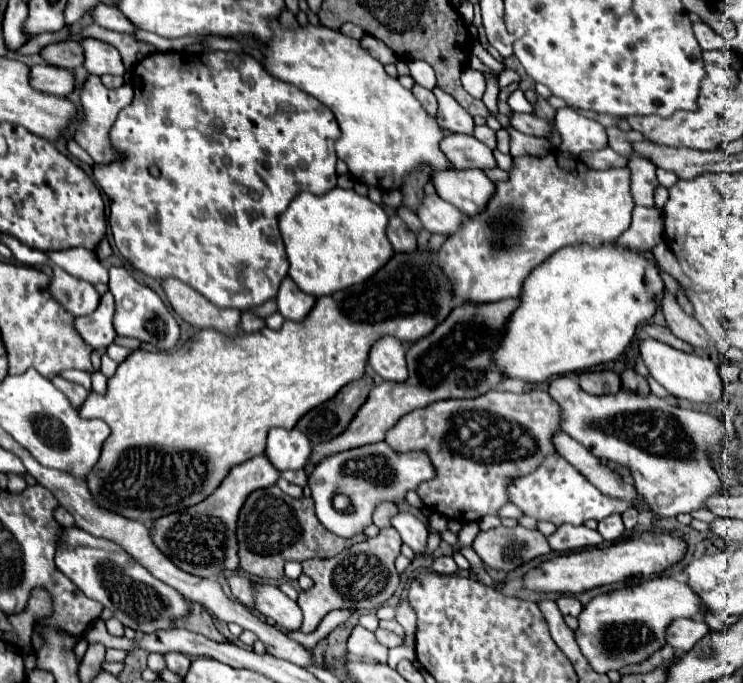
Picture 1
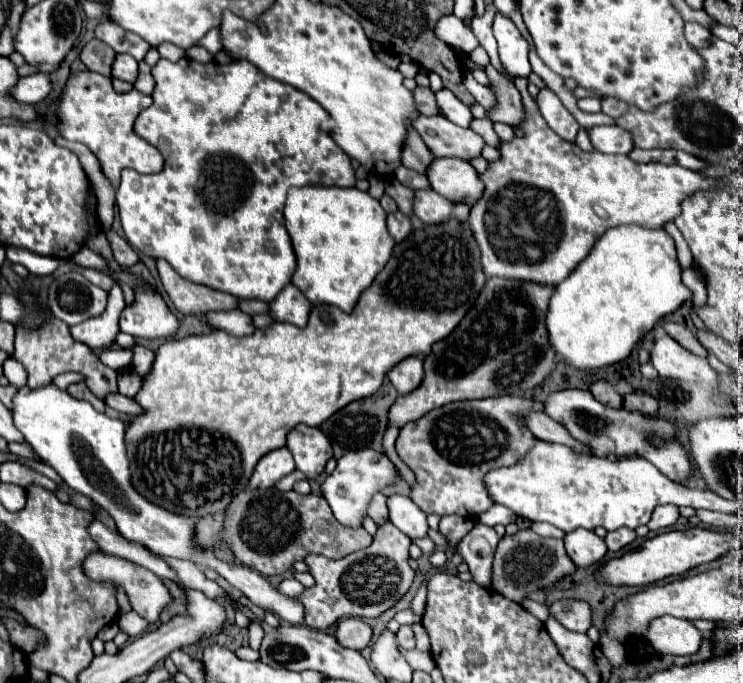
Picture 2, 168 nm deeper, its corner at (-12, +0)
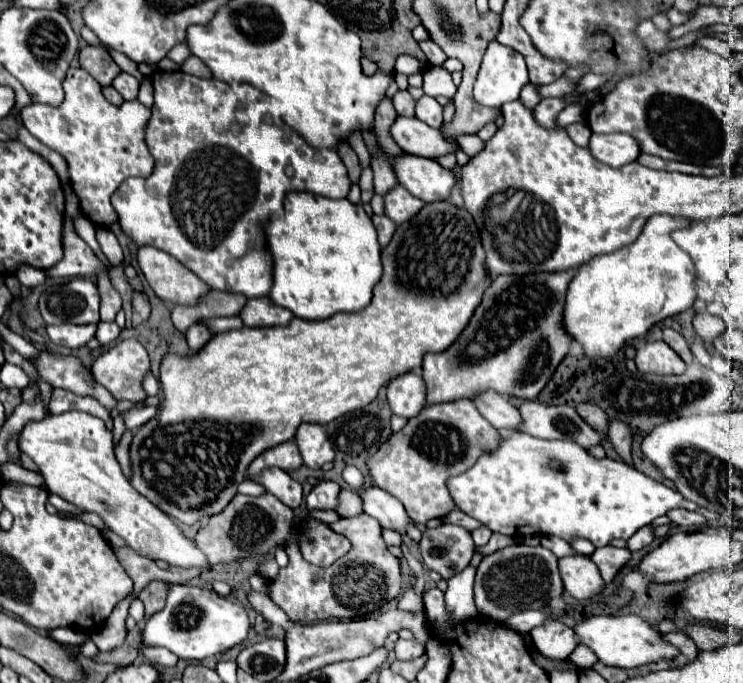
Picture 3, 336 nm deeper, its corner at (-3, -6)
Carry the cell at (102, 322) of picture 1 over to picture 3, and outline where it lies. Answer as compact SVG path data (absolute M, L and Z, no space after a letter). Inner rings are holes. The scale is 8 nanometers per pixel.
M47 325L47 335L55 345L77 349L95 337L97 325Z

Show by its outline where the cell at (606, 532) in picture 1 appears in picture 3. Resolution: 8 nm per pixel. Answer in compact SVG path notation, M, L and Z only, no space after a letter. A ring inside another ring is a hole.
M605 545L605 547L595 549L595 553L591 555L591 559L599 567L603 581L605 583L613 583L615 575L629 563L631 553L627 549L617 549L617 547Z

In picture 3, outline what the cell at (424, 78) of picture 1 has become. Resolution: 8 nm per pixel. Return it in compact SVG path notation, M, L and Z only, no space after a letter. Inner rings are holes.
M432 66L425 75L423 75L423 91L425 95L437 97L454 97L457 87L454 84L451 75L441 66Z

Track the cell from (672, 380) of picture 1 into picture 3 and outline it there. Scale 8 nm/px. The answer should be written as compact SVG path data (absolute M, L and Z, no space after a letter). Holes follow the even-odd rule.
M649 341L635 353L637 369L643 373L681 375L685 371L683 359L665 341Z

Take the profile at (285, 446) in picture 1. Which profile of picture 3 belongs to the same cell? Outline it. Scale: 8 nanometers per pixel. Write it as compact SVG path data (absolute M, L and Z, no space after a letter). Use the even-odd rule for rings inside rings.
M303 423L295 433L295 441L303 455L303 463L311 469L321 469L327 461L335 459L333 445L327 431L319 423Z

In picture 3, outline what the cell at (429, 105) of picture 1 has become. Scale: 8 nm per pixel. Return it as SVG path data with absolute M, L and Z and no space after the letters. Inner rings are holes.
M397 91L393 95L393 105L399 115L405 115L405 117L415 115L415 99L409 95L409 91Z

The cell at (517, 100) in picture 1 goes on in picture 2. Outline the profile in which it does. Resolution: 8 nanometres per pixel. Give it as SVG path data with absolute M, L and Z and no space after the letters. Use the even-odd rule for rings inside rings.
M490 5L488 9L486 9L486 15L484 17L474 17L472 19L472 33L478 37L478 41L480 41L480 45L488 51L488 55L490 55L490 63L496 67L496 71L502 75L502 77L506 77L508 81L512 81L512 77L508 77L506 73L504 73L504 65L498 61L500 57L498 57L498 51L496 51L496 39L494 39L494 35L492 35L492 17L496 15L496 7L494 5Z

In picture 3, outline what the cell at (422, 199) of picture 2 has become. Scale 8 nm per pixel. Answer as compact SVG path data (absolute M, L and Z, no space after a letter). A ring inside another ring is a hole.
M395 185L389 193L385 193L383 199L385 199L385 215L397 225L411 219L411 215L415 215L425 205L421 199L415 199L411 193L407 193L401 185Z

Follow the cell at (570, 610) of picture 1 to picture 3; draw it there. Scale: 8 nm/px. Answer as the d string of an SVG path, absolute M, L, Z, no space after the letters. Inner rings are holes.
M549 621L543 627L535 627L531 633L533 647L547 659L569 659L573 649L577 647L575 631L563 623Z

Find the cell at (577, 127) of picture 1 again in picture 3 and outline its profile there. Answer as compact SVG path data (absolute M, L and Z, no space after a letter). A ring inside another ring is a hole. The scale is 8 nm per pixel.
M609 133L609 135L591 135L589 143L591 153L605 165L617 169L635 161L641 155L639 143L627 133Z

